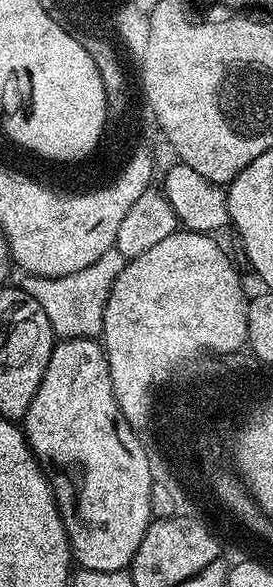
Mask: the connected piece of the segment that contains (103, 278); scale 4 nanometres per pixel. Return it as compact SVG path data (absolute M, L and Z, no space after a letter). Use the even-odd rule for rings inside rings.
M112 249L101 253L101 257L93 261L93 265L85 269L77 269L77 273L69 273L65 277L53 277L52 279L40 275L24 274L23 280L18 280L17 286L40 302L60 340L93 339L102 336L105 305L109 301L113 281L117 281L127 261L128 259L121 252Z

